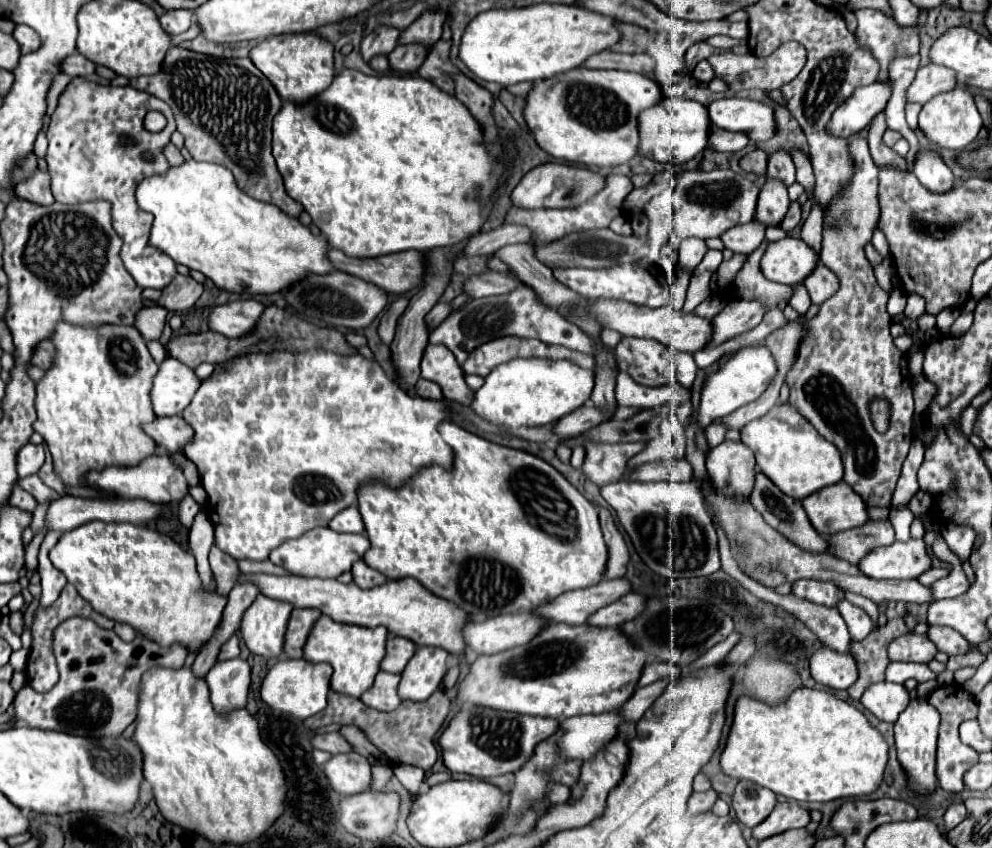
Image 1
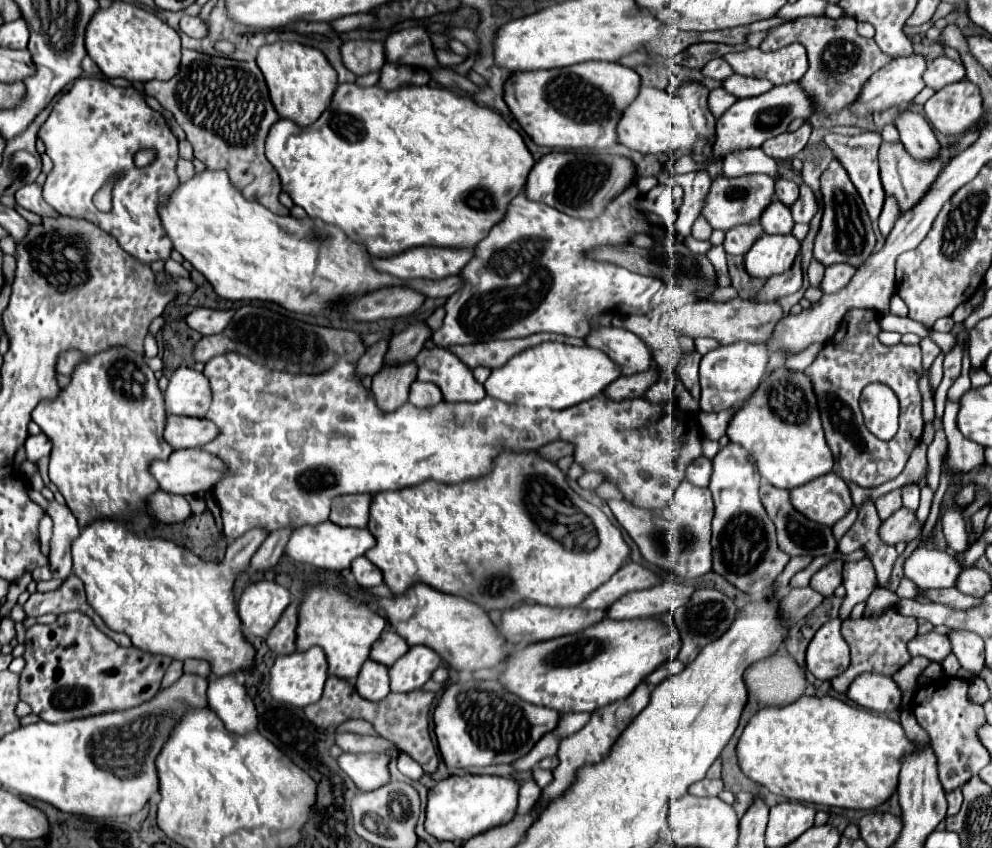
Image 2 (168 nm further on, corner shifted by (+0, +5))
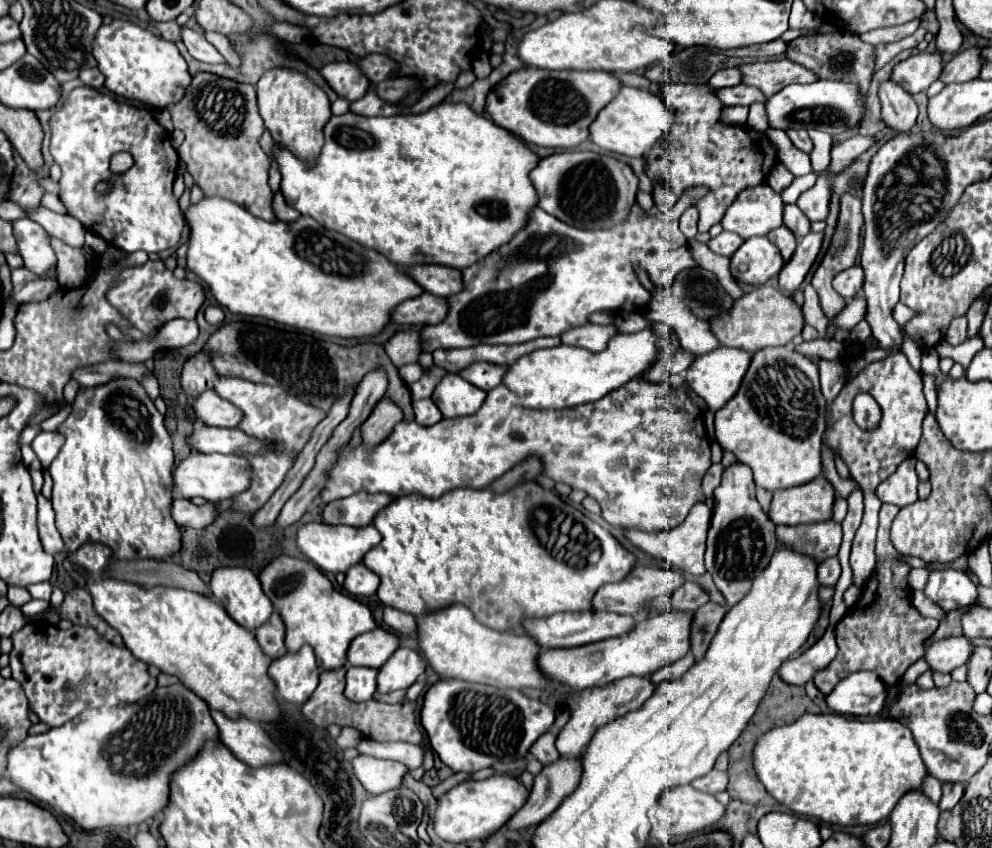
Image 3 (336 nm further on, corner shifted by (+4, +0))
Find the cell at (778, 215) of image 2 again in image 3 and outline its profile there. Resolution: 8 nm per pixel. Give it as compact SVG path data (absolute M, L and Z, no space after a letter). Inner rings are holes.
M781 226L781 228L773 230L773 232L769 232L767 238L779 248L779 252L783 256L783 262L789 262L789 258L795 252L795 236L793 236L793 232L789 232L785 226Z

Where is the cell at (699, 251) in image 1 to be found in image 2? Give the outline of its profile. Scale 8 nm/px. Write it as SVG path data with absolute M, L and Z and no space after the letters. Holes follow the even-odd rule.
M701 219L699 223L693 223L693 231L691 231L691 235L693 235L695 239L699 239L699 241L709 241L709 237L711 237L711 229L709 229L707 223Z

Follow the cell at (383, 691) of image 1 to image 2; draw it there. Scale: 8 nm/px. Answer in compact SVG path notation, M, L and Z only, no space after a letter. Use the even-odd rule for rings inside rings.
M367 659L365 667L361 669L361 675L357 677L355 689L363 699L369 701L381 701L385 695L391 693L389 689L389 669L377 661Z

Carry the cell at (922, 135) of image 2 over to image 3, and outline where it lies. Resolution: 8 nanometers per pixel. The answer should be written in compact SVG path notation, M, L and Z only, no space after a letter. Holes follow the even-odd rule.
M885 80L879 84L881 114L887 126L897 132L911 132L917 120L917 104L897 82Z

